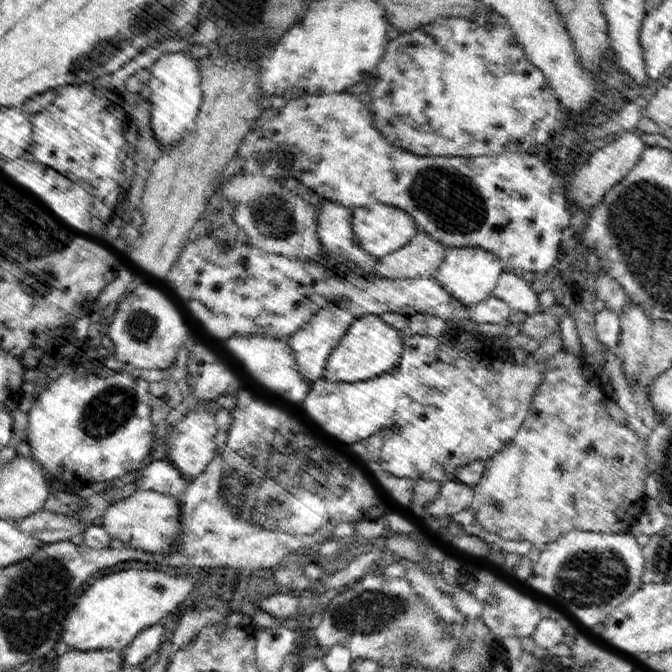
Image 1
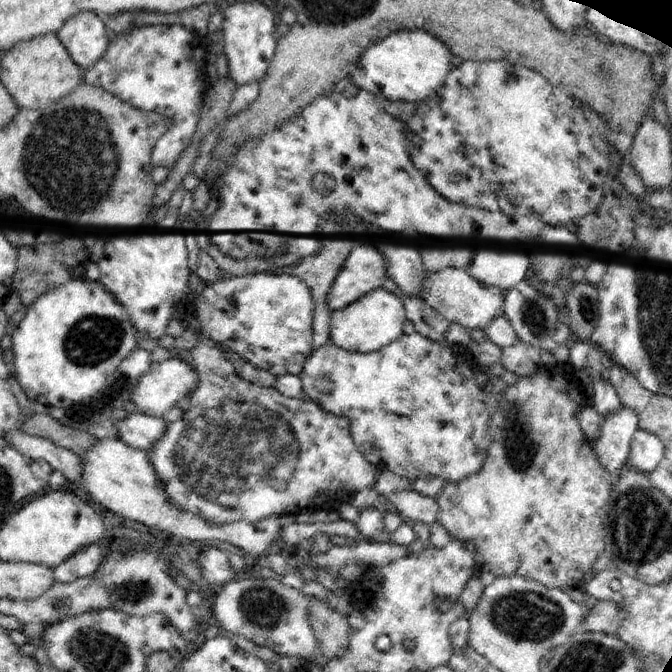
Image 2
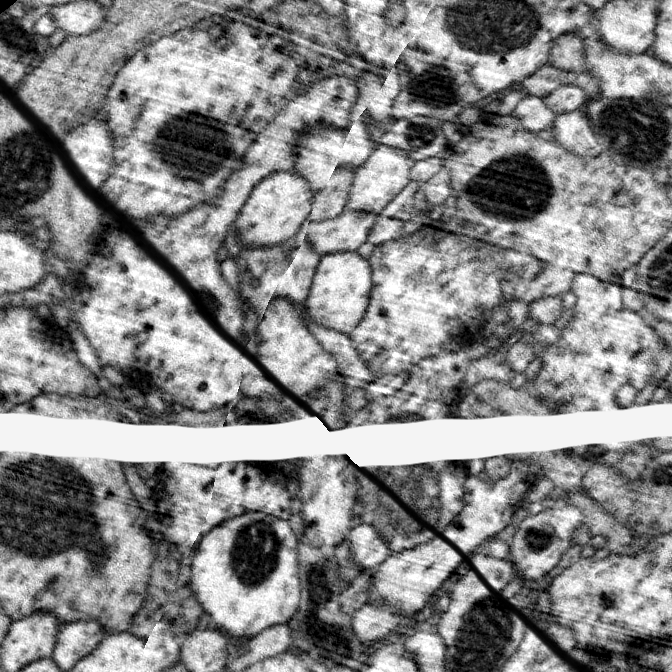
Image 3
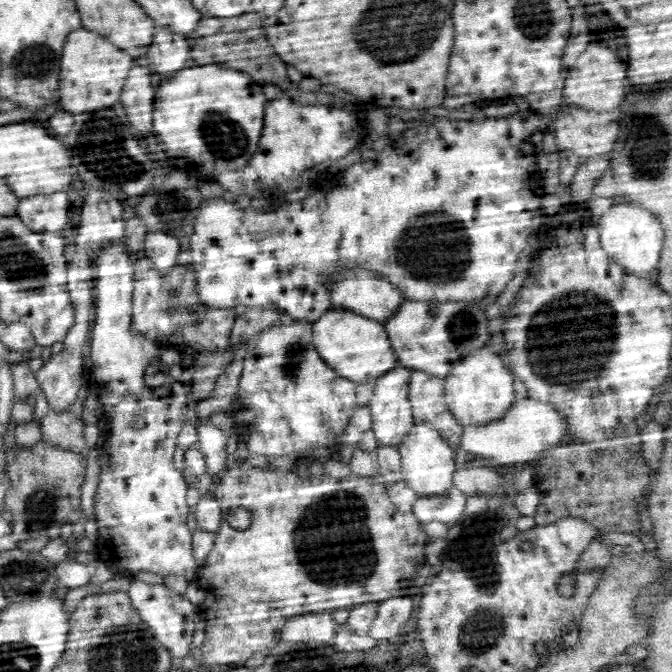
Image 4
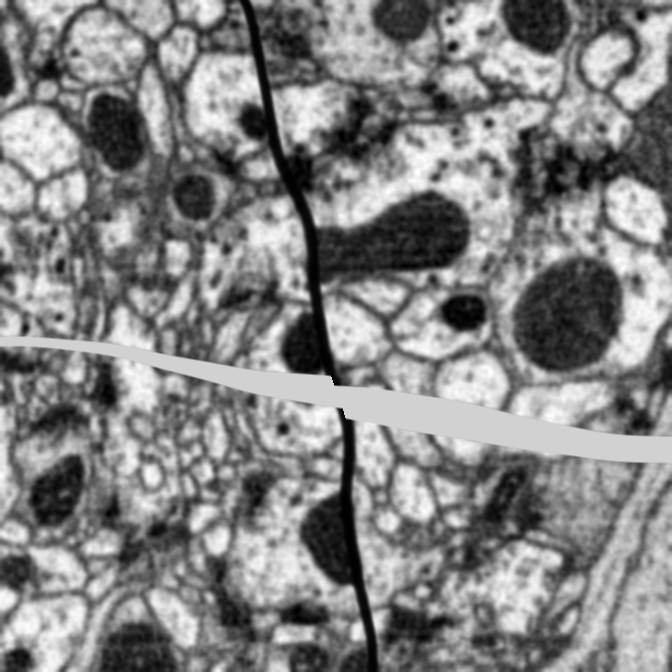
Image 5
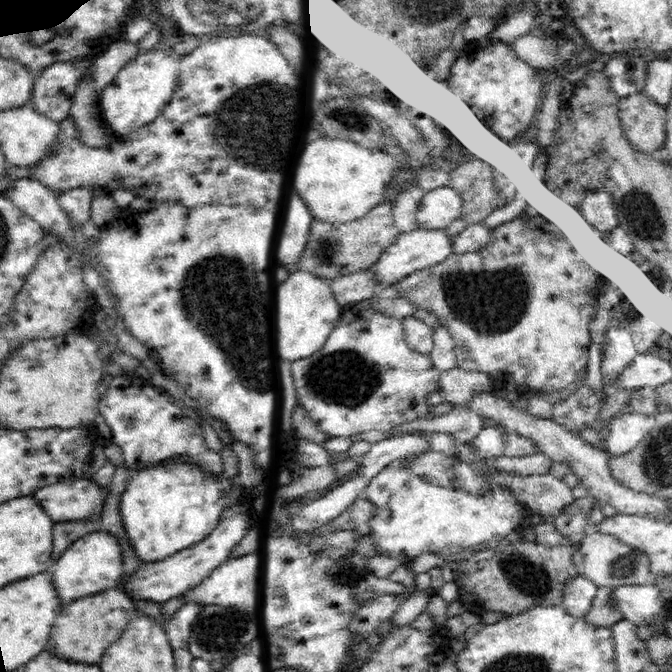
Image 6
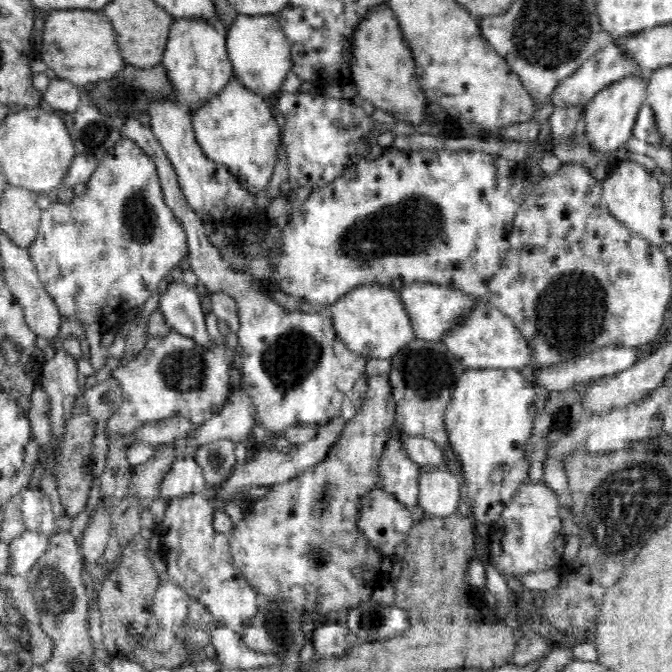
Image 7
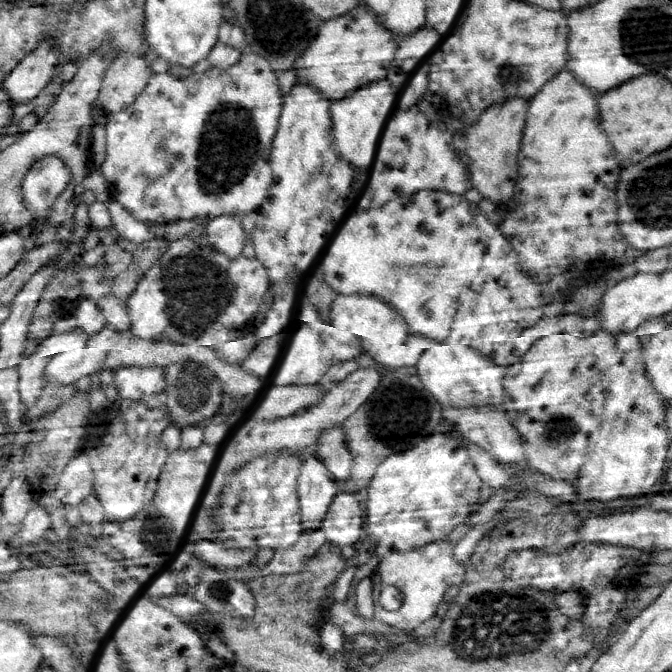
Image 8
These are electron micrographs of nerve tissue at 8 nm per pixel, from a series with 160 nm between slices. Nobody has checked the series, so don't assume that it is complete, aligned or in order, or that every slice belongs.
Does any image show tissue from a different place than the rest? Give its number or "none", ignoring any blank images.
none

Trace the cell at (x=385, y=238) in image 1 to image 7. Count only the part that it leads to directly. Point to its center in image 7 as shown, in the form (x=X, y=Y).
(x=493, y=413)

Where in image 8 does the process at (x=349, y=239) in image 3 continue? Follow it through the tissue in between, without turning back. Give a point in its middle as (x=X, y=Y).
(x=317, y=489)

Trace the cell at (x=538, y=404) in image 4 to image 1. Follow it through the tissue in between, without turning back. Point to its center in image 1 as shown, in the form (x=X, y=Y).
(x=471, y=272)

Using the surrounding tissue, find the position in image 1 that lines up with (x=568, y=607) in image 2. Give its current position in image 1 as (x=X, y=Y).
(x=622, y=558)

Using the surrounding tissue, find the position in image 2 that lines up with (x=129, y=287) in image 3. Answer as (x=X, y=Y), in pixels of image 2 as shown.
(x=274, y=139)

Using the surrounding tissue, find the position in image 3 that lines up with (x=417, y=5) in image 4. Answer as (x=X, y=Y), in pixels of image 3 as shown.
(x=18, y=495)

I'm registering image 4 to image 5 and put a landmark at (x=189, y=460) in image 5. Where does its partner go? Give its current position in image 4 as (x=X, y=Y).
(x=186, y=453)

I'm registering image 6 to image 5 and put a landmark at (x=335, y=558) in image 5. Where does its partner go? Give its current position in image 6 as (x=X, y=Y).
(x=532, y=298)

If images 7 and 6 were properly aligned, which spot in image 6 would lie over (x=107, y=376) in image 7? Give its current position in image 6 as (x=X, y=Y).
(x=421, y=553)

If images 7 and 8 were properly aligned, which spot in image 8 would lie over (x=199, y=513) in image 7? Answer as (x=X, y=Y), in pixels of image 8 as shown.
(x=149, y=418)

